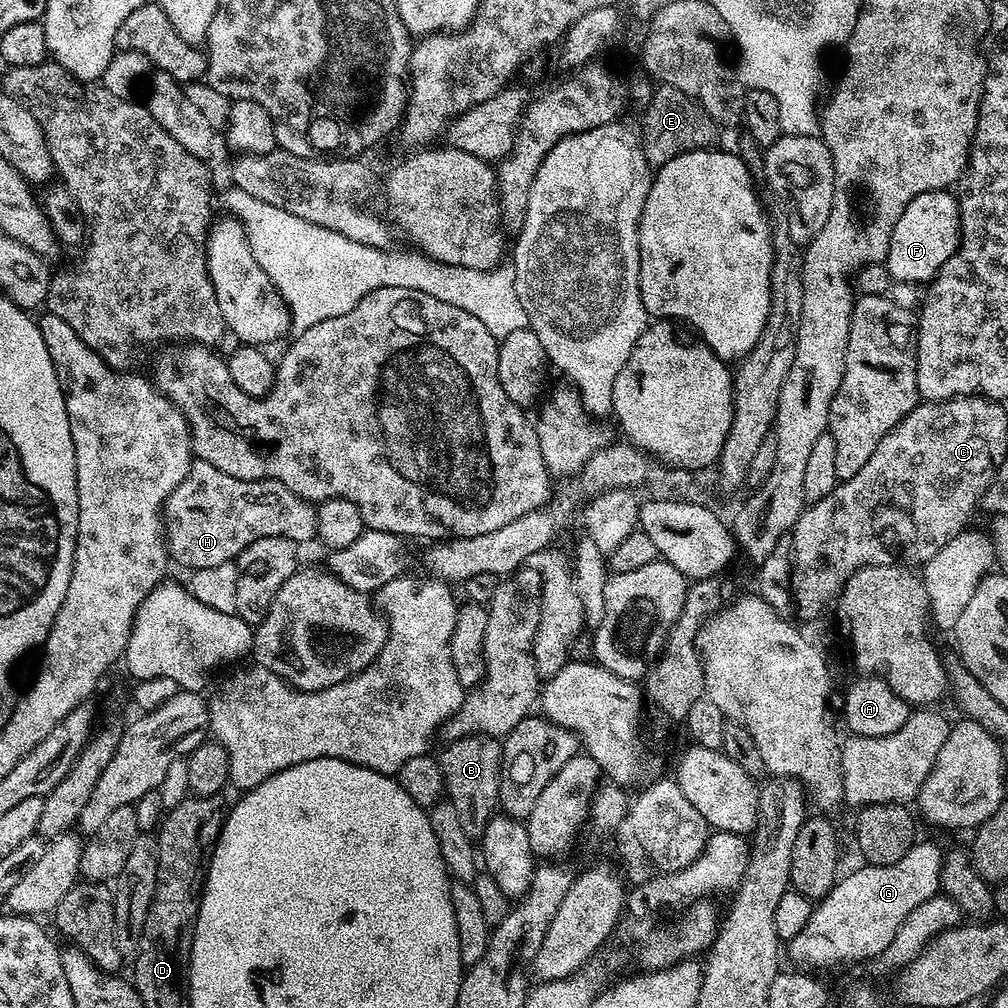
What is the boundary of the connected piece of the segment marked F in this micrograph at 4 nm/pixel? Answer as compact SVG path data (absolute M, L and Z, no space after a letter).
M948 190L918 194L918 198L914 198L906 210L902 210L902 218L898 218L898 226L894 226L886 261L890 276L893 281L905 280L908 284L931 282L960 247L960 238L960 206L957 197Z

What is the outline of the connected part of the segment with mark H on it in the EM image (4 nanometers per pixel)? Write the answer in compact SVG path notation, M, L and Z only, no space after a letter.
M199 458L193 459L188 476L182 483L175 488L168 500L164 503L162 515L166 525L166 539L168 542L168 550L173 561L176 560L180 564L185 564L188 570L197 568L209 568L210 566L222 566L223 564L235 561L242 550L246 550L246 546L250 546L250 542L258 542L258 538L270 538L271 536L281 536L282 538L290 538L297 546L304 546L311 540L317 539L316 535L316 510L311 500L303 500L298 498L298 494L294 494L294 490L286 490L286 486L282 486L282 482L277 480L239 480L238 478L230 478L230 474L222 474L222 470L218 470L218 466L210 466L210 462Z

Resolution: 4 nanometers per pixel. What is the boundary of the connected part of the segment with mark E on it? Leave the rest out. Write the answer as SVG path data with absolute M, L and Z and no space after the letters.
M660 84L657 92L648 100L644 108L644 121L638 127L640 147L644 149L644 157L649 169L659 170L674 158L687 152L698 152L713 147L718 125L712 121L710 114L691 100L682 90L674 90L674 86Z

